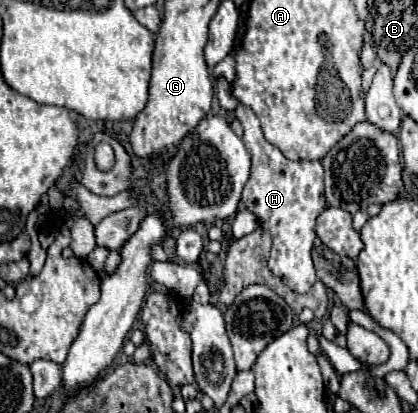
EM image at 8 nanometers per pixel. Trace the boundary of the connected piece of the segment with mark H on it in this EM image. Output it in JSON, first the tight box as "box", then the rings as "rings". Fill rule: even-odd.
{"box":[236,108,326,294],"rings":[[[236,108],[236,118],[242,122],[244,146],[252,156],[252,174],[244,186],[242,202],[244,206],[258,216],[258,222],[264,230],[272,234],[272,250],[268,268],[274,276],[284,278],[286,286],[298,294],[304,294],[316,282],[312,266],[312,244],[316,238],[314,222],[318,214],[326,208],[324,198],[324,168],[316,160],[288,160],[274,144],[270,144],[260,128],[256,114],[246,108]]]}

